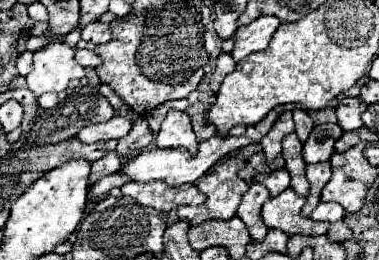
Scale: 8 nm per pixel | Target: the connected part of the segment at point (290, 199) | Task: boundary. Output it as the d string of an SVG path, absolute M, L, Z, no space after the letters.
M293 188L283 190L279 196L269 198L263 204L261 216L267 228L281 230L289 236L303 234L303 236L319 236L329 230L325 222L313 222L311 218L303 218L299 212L305 204L305 198L299 198Z

